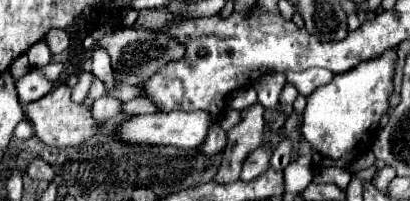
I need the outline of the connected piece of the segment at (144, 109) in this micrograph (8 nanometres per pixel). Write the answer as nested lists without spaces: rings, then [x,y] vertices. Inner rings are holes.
[[[135,97],[127,103],[121,103],[121,113],[127,113],[127,115],[131,115],[131,113],[157,113],[157,107],[145,97]]]

